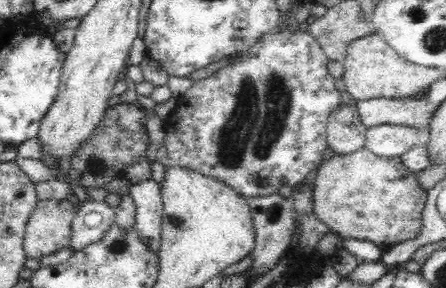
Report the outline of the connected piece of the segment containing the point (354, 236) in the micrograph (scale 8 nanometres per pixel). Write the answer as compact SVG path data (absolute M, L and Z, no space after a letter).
M369 148L353 154L335 154L319 166L313 182L313 216L325 224L331 234L345 240L373 242L389 250L399 242L413 240L421 232L421 214L427 204L427 192L419 186L417 174L401 158L381 158Z

